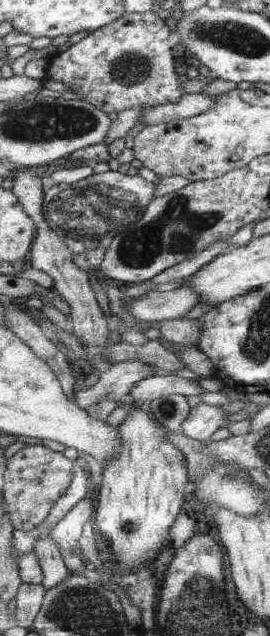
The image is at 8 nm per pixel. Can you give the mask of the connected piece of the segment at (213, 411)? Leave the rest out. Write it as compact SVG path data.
M199 403L191 408L188 418L181 424L180 430L188 438L206 442L210 436L219 428L224 426L224 418L229 416L229 412L222 411L220 406Z

